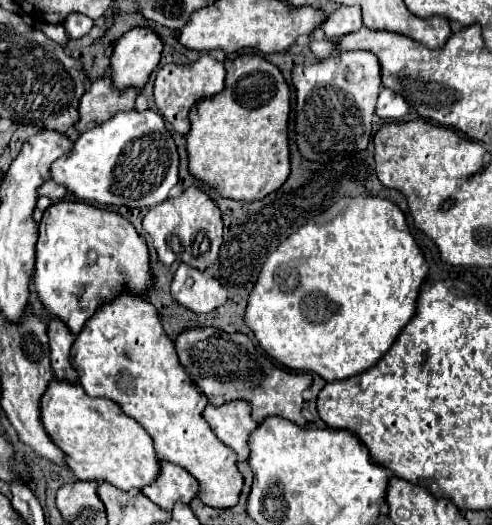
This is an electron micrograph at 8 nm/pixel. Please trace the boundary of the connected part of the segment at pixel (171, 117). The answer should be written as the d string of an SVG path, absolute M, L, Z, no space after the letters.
M201 55L191 65L165 65L159 69L157 79L155 79L155 105L159 107L165 121L169 121L177 133L187 135L191 129L191 121L189 121L191 107L207 97L221 93L223 89L225 89L223 63L211 55Z

